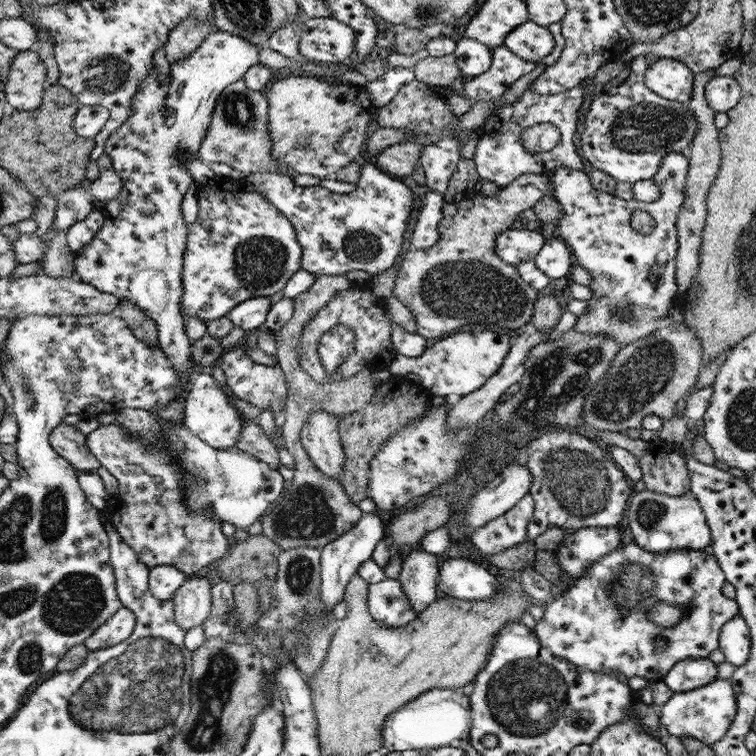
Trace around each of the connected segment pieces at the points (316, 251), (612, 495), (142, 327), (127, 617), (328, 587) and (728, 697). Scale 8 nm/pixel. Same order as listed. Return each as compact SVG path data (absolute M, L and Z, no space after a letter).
M365 162L363 165L356 189L343 194L328 191L320 185L310 187L294 185L292 178L278 172L258 171L248 174L245 180L248 188L260 191L260 194L271 199L271 202L287 215L302 247L301 268L311 272L312 275L344 275L350 270L364 270L374 276L382 274L397 262L406 234L406 224L412 218L414 210L414 193L402 179L394 179L372 162Z
M572 428L548 430L538 438L529 439L526 454L527 467L532 476L528 494L534 500L534 513L528 523L526 541L533 542L536 537L552 527L580 530L591 527L616 527L625 522L628 502L634 493L633 483L627 479L622 469L606 459L604 450L596 443L593 435Z
M120 299L118 314L134 331L136 338L146 341L149 345L158 345L159 329L155 319L151 319L139 306L128 299Z
M123 608L112 615L104 625L92 633L83 643L90 651L107 649L124 642L135 630L136 616L128 608Z
M375 513L363 514L362 519L356 523L353 529L347 530L337 540L326 544L321 552L321 601L324 611L322 614L330 614L334 606L344 599L346 585L357 574L360 565L372 559L372 554L384 538L384 524L380 516Z
M714 679L700 688L674 693L670 700L657 707L659 722L672 736L692 736L704 744L718 742L727 733L737 711L736 695L729 680Z

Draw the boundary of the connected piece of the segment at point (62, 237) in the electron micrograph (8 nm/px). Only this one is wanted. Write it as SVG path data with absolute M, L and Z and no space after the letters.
M59 230L50 242L50 250L45 252L43 272L51 278L70 277L75 270L75 255L67 242L67 233Z

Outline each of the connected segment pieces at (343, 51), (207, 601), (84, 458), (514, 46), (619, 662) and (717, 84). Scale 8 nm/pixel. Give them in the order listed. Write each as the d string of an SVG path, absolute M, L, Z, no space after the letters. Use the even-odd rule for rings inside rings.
M314 17L298 29L300 58L333 65L352 61L356 49L356 32L334 17Z
M187 578L174 593L174 618L182 630L202 625L212 608L212 584L206 578Z
M58 425L50 434L50 443L79 472L94 474L102 466L88 447L87 435L76 425Z
M528 21L510 32L503 46L519 58L538 65L554 50L555 44L546 27Z
M625 542L620 548L608 552L596 564L590 565L583 577L574 580L569 591L548 603L534 632L544 648L580 668L602 674L618 670L628 678L639 676L650 683L662 681L677 662L687 658L706 658L713 650L718 649L721 629L732 618L740 615L738 603L726 598L722 592L725 581L721 566L710 551L672 550L652 553L642 550L635 543ZM661 600L683 606L688 611L686 618L672 627L657 626L648 619L647 613L650 607ZM657 636L668 639L666 649L656 651L654 639Z
M719 76L705 86L705 99L714 113L727 113L742 98L741 86L734 76Z

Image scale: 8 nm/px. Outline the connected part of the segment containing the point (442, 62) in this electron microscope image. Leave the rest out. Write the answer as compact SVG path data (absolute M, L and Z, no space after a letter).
M454 53L440 58L428 56L420 60L412 70L415 80L434 87L452 86L461 76Z

